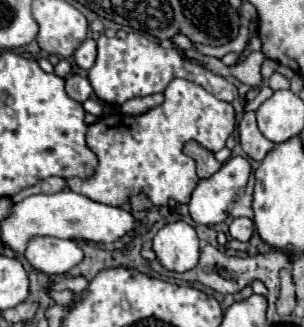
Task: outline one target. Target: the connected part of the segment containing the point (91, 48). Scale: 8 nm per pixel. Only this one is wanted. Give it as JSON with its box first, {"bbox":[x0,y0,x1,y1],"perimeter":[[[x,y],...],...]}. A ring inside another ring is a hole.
{"bbox":[75,38,97,70],"perimeter":[[[87,38],[75,52],[75,62],[89,70],[93,64],[95,64],[95,58],[97,58],[97,46],[95,46],[95,40],[93,38]]]}

